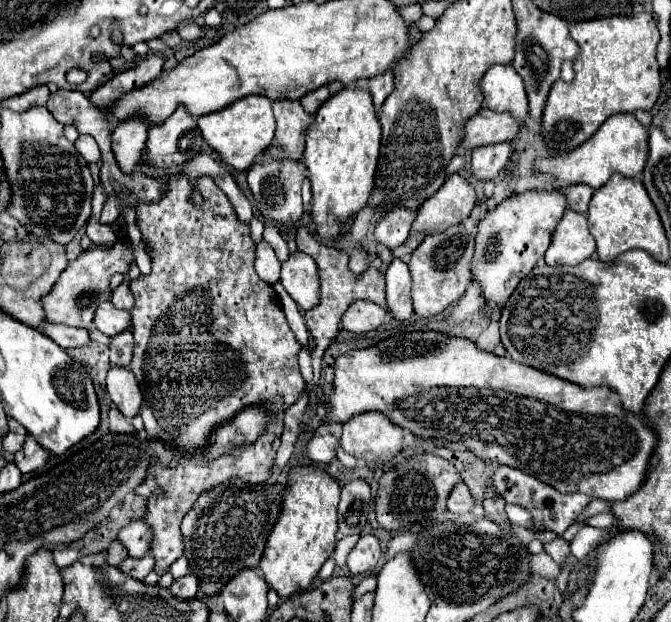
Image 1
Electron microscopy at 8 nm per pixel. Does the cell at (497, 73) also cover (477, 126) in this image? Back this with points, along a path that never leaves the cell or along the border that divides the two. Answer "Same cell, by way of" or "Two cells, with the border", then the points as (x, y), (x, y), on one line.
Two cells, with the border (484, 105), (497, 112), (507, 111), (509, 112), (509, 114), (513, 115), (513, 118), (517, 119), (517, 122), (523, 124)

